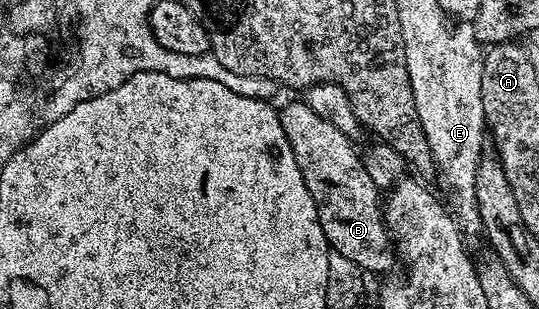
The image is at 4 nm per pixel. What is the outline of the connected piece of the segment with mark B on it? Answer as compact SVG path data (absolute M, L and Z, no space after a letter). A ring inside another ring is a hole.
M304 101L281 106L279 112L280 124L286 133L286 141L290 141L294 161L298 161L298 169L302 169L302 181L306 181L310 197L314 197L318 221L329 248L354 261L354 265L366 273L390 270L398 256L384 223L382 191L366 173L361 152L356 152L357 144L330 121L323 120Z

